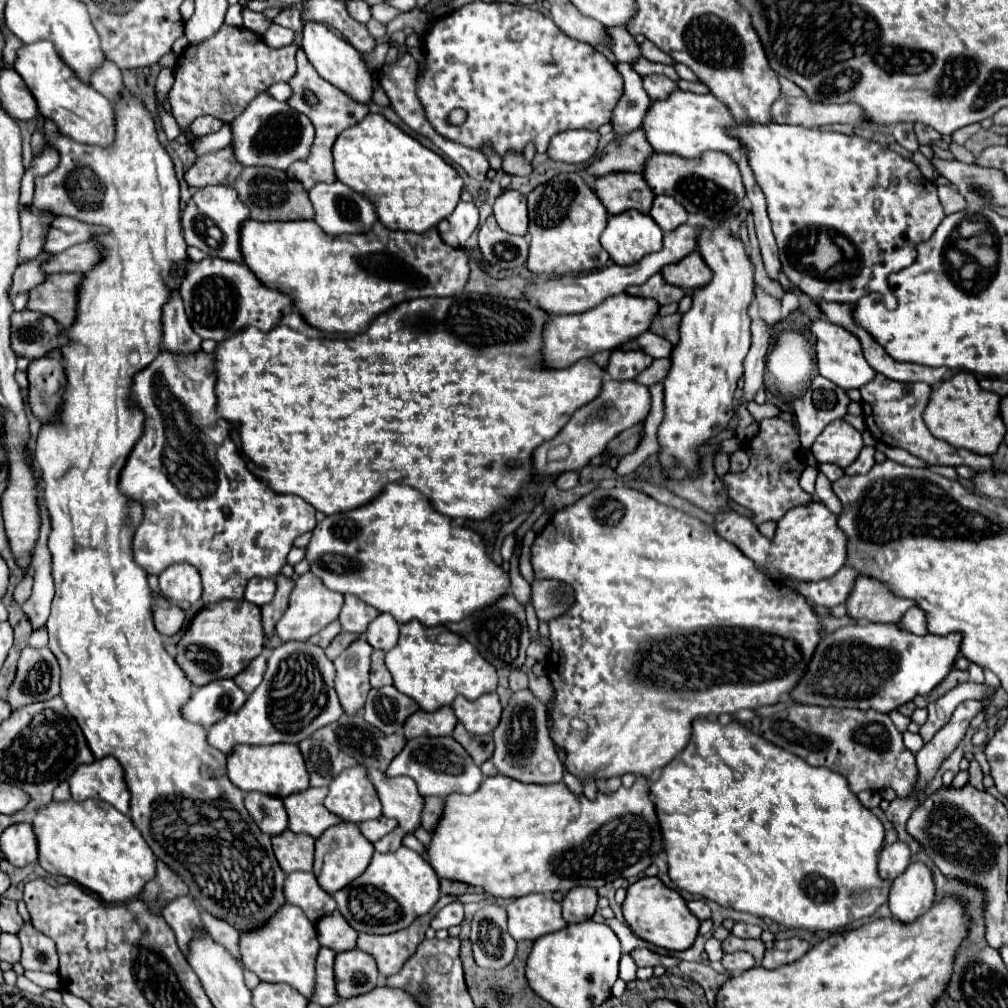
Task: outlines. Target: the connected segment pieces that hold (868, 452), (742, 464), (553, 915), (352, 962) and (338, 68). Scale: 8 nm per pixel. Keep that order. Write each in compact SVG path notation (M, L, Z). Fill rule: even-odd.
M863 446L859 458L851 466L845 468L845 474L849 474L849 476L853 476L853 474L867 474L875 466L873 454L875 454L875 448L873 446Z
M737 450L735 454L731 454L731 472L745 470L747 466L749 466L749 456L745 454L745 450Z
M527 894L507 906L509 934L515 940L537 940L567 926L561 916L561 904L545 894Z
M349 950L335 956L335 982L341 998L353 998L373 990L379 982L379 972L371 954Z
M311 22L311 24L305 24L301 48L305 50L309 62L319 72L319 76L323 76L327 82L331 82L345 94L349 94L349 98L361 104L369 104L373 100L373 74L369 72L363 54L357 52L347 40L335 36L335 32L325 28L323 24Z

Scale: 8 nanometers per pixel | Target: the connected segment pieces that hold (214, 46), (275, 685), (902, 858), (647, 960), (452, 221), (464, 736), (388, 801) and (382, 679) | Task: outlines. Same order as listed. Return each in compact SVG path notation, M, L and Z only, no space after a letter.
M227 24L211 40L199 46L187 46L177 60L175 84L169 92L171 114L181 132L189 134L191 122L205 114L231 122L261 90L291 78L289 74L295 72L295 52L297 44L271 48L251 30Z
M297 640L277 646L269 654L263 682L253 694L249 694L247 702L237 712L227 714L221 722L209 728L207 742L223 754L229 754L235 744L299 744L343 714L333 688L333 678L335 666L325 656L323 648Z
M899 840L893 842L893 844L887 844L881 850L881 856L879 856L879 874L881 874L881 878L895 880L909 866L909 860L911 860L909 846L905 846Z
M637 948L631 952L633 960L637 962L637 966L663 966L663 968L677 968L679 966L679 958L671 958L671 956L661 956L649 948Z
M459 202L449 218L439 222L439 234L449 246L463 248L479 224L479 212L473 202Z
M457 724L455 730L453 730L453 738L467 750L467 754L473 758L473 762L477 766L481 766L485 760L489 760L493 756L495 744L493 744L493 736L491 734L473 736L461 724Z
M367 768L367 772L383 804L383 816L399 822L393 832L389 832L375 844L375 850L395 852L397 848L401 848L405 834L413 834L417 828L421 828L425 798L417 792L415 782L407 776L387 778L385 772L379 772L375 768Z
M373 650L371 654L371 686L373 688L381 688L381 686L389 686L391 682L391 674L385 668L385 652L383 650Z

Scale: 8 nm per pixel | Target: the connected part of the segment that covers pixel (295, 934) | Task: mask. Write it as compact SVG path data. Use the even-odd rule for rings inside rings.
M285 904L261 930L241 934L239 938L241 946L241 960L243 964L255 972L263 982L283 982L293 988L301 996L311 1002L313 990L315 990L315 958L317 950L321 948L317 942L317 930L315 924L297 910L297 906Z

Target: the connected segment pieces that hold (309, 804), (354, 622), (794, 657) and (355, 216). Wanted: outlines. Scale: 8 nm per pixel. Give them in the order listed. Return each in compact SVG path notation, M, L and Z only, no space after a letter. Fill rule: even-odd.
M307 788L283 798L285 810L289 814L289 830L319 838L323 830L339 824L341 818L337 818L323 806L325 796L327 788Z
M345 594L345 606L339 614L339 622L343 626L345 632L355 632L355 634L363 634L369 626L371 620L375 620L379 616L379 612L361 602L361 598L353 596L353 594Z
M619 486L611 490L595 488L587 496L579 498L573 506L567 506L565 510L557 512L551 520L551 534L539 534L535 538L531 546L531 564L537 578L557 578L569 582L575 588L575 606L561 618L549 622L549 630L553 630L553 638L551 638L551 654L547 662L547 676L555 688L553 740L557 746L565 748L567 752L565 770L577 774L579 780L623 776L625 772L639 772L649 776L655 768L667 766L687 746L693 732L693 720L719 716L719 714L735 714L743 708L755 710L759 706L771 706L781 702L781 696L789 694L789 690L795 690L795 686L801 680L801 674L805 672L805 666L809 666L809 658L813 658L813 650L817 648L817 642L821 642L823 626L809 600L795 594L781 582L773 582L769 576L757 570L757 566L745 554L741 554L737 546L725 542L725 538L721 538L717 530L713 530L713 526L681 510L659 504L651 496L633 488L619 488ZM575 718L583 720L587 730L575 730L571 726Z
M339 180L333 184L325 184L325 182L317 182L311 190L309 190L309 200L317 212L315 222L331 236L341 236L341 234L361 234L367 232L373 222L377 220L377 214L373 210L373 204L357 194L355 190L351 190L349 186L341 184Z

